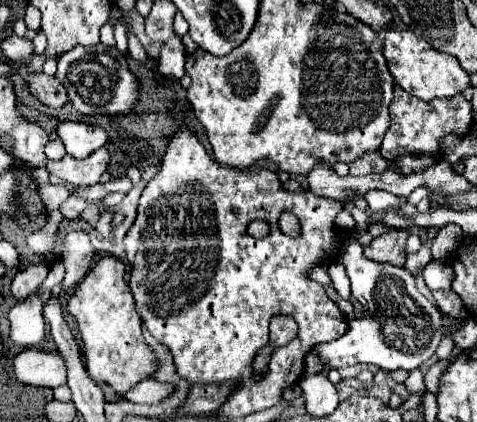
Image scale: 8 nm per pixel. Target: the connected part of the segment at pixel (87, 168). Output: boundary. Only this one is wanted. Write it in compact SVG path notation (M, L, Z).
M102 147L86 159L74 159L72 155L64 155L64 159L60 161L48 161L48 171L74 187L90 187L100 183L108 161L108 151Z

